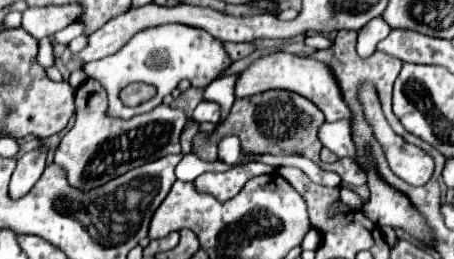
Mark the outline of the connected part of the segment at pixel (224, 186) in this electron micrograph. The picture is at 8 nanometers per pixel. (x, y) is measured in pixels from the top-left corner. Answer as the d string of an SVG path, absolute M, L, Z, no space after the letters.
M247 163L247 165L237 165L225 173L205 173L195 179L195 187L199 191L211 193L219 201L229 201L233 199L243 185L257 175L267 175L273 173L275 167L263 165L263 163Z

